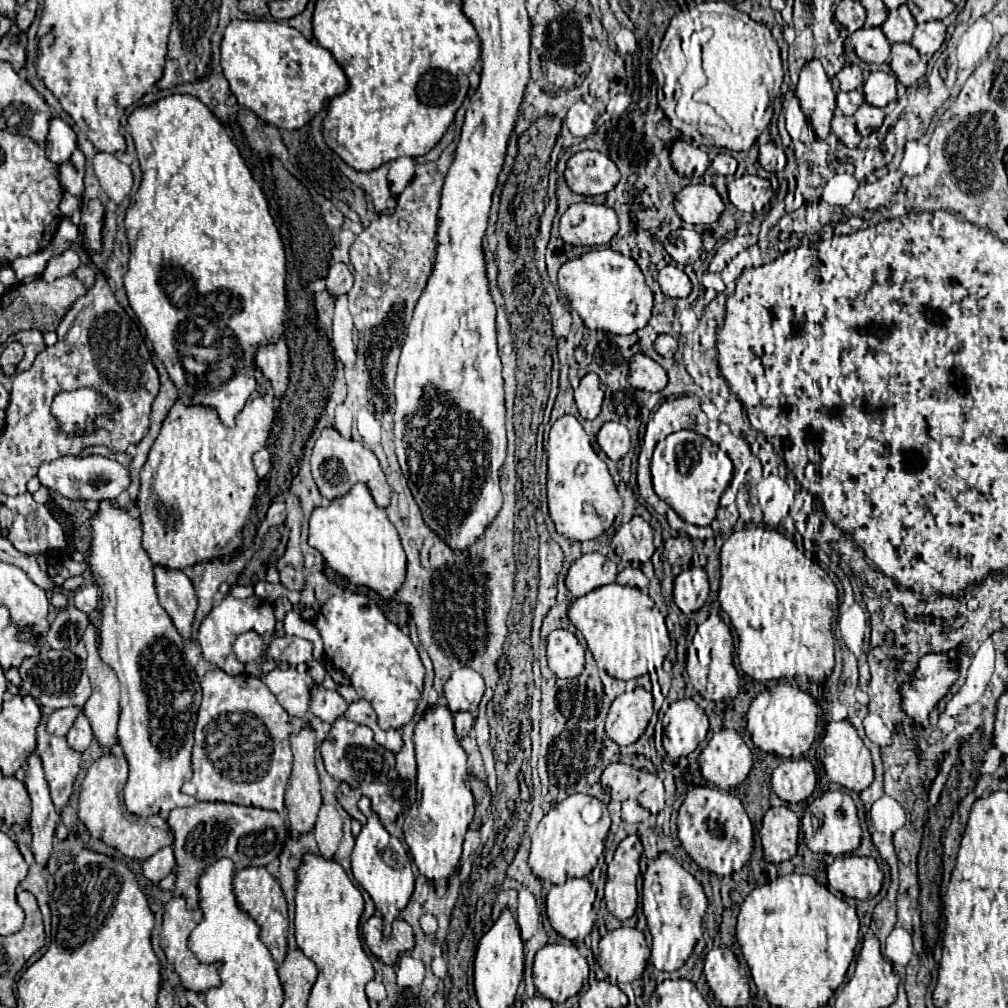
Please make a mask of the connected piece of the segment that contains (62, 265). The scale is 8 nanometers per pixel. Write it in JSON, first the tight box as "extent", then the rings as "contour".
{"extent":[41,248,81,282],"contour":[[[69,248],[69,250],[53,256],[53,258],[47,262],[41,278],[47,280],[47,282],[53,282],[53,280],[57,280],[57,278],[61,278],[61,276],[73,274],[79,266],[81,266],[81,260],[79,260],[77,252]]]}

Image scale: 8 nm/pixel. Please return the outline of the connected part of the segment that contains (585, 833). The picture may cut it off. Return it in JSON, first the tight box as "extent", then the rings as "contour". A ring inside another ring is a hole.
{"extent":[529,794,611,884],"contour":[[[573,794],[563,802],[555,804],[549,814],[543,816],[535,834],[531,836],[529,866],[539,880],[551,884],[563,884],[569,878],[589,876],[603,854],[603,842],[609,834],[611,818],[609,810],[597,798],[587,794]]]}

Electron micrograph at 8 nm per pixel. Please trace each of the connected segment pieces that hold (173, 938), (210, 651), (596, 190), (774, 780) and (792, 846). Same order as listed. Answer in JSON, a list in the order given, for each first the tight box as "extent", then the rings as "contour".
[{"extent":[161,896,221,992],"contour":[[[173,896],[167,906],[165,906],[165,914],[163,914],[163,932],[161,932],[161,948],[167,956],[167,960],[173,964],[175,972],[179,972],[179,978],[181,978],[181,984],[187,988],[187,990],[193,990],[193,992],[205,992],[213,986],[219,986],[221,980],[219,980],[219,964],[213,962],[213,964],[203,964],[197,960],[197,956],[189,950],[187,946],[187,940],[189,940],[189,934],[191,930],[201,922],[201,914],[199,912],[191,912],[185,908],[185,898],[183,896]]]},{"extent":[197,594,275,676],"contour":[[[231,594],[221,600],[221,604],[213,606],[213,610],[207,614],[207,618],[199,626],[197,642],[201,646],[203,658],[215,666],[219,666],[223,672],[237,676],[244,674],[245,665],[239,662],[233,653],[232,646],[235,638],[247,630],[255,630],[257,634],[271,632],[275,628],[275,616],[273,616],[273,606],[269,602],[263,602],[259,596],[249,596],[245,600],[233,598]]]},{"extent":[565,150,619,196],"contour":[[[583,150],[567,160],[565,180],[575,194],[597,196],[615,188],[619,182],[619,170],[605,154]]]},{"extent":[771,760,817,802],"contour":[[[787,760],[781,762],[771,776],[771,790],[785,802],[807,800],[817,784],[817,774],[809,760]]]},{"extent":[759,806,799,864],"contour":[[[787,806],[769,808],[763,816],[763,826],[759,834],[765,858],[773,864],[779,864],[793,858],[797,852],[799,818]]]}]

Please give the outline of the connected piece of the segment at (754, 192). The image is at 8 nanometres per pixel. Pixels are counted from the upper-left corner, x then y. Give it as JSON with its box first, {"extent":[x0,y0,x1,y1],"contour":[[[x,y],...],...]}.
{"extent":[727,174,774,213],"contour":[[[745,174],[727,184],[729,200],[743,212],[759,213],[770,202],[774,191],[769,180]]]}

